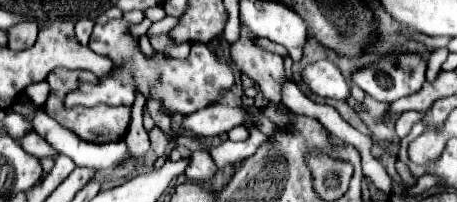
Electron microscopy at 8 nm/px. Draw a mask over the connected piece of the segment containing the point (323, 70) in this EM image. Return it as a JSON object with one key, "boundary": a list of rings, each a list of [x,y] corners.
{"boundary":[[[328,60],[304,66],[302,82],[308,86],[310,92],[314,92],[322,98],[330,98],[330,100],[348,100],[350,98],[348,80]]]}

